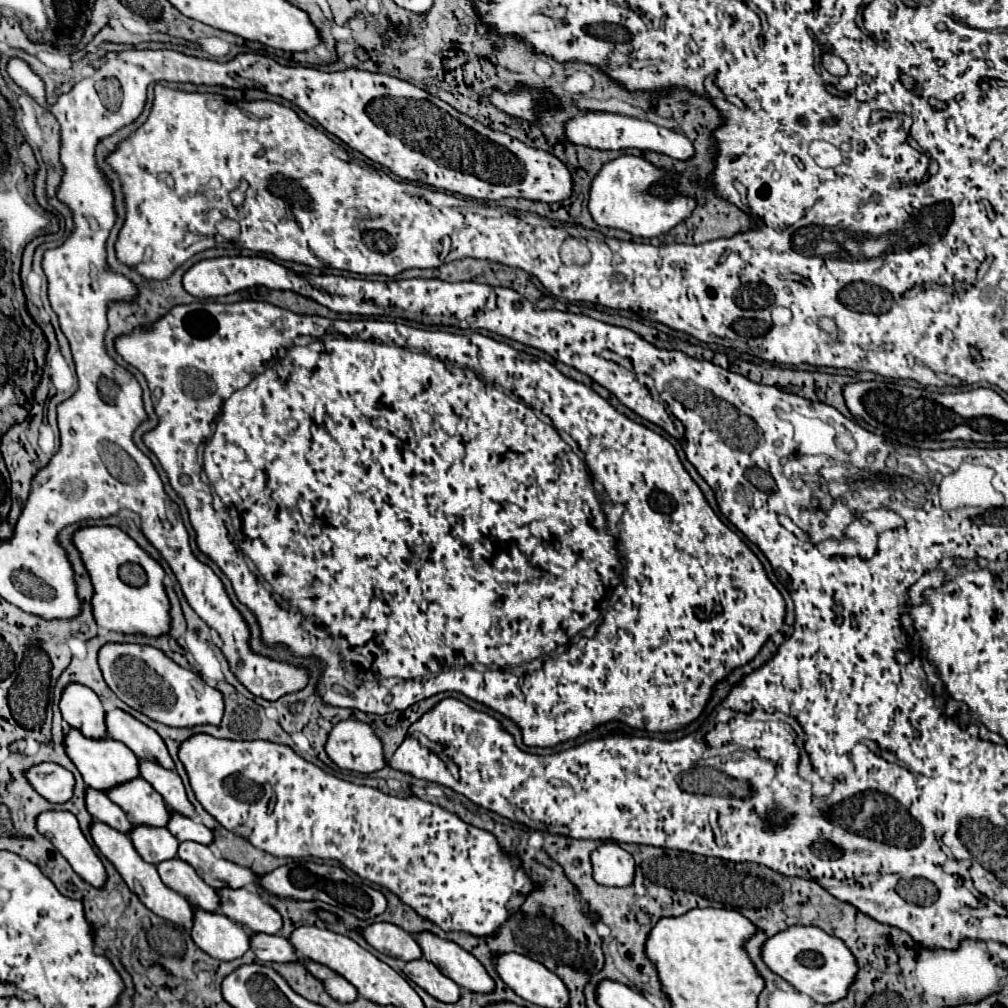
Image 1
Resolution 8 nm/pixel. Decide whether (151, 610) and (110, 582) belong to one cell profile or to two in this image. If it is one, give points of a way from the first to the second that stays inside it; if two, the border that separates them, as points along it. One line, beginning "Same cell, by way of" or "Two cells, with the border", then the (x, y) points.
Same cell, by way of (131, 597)

